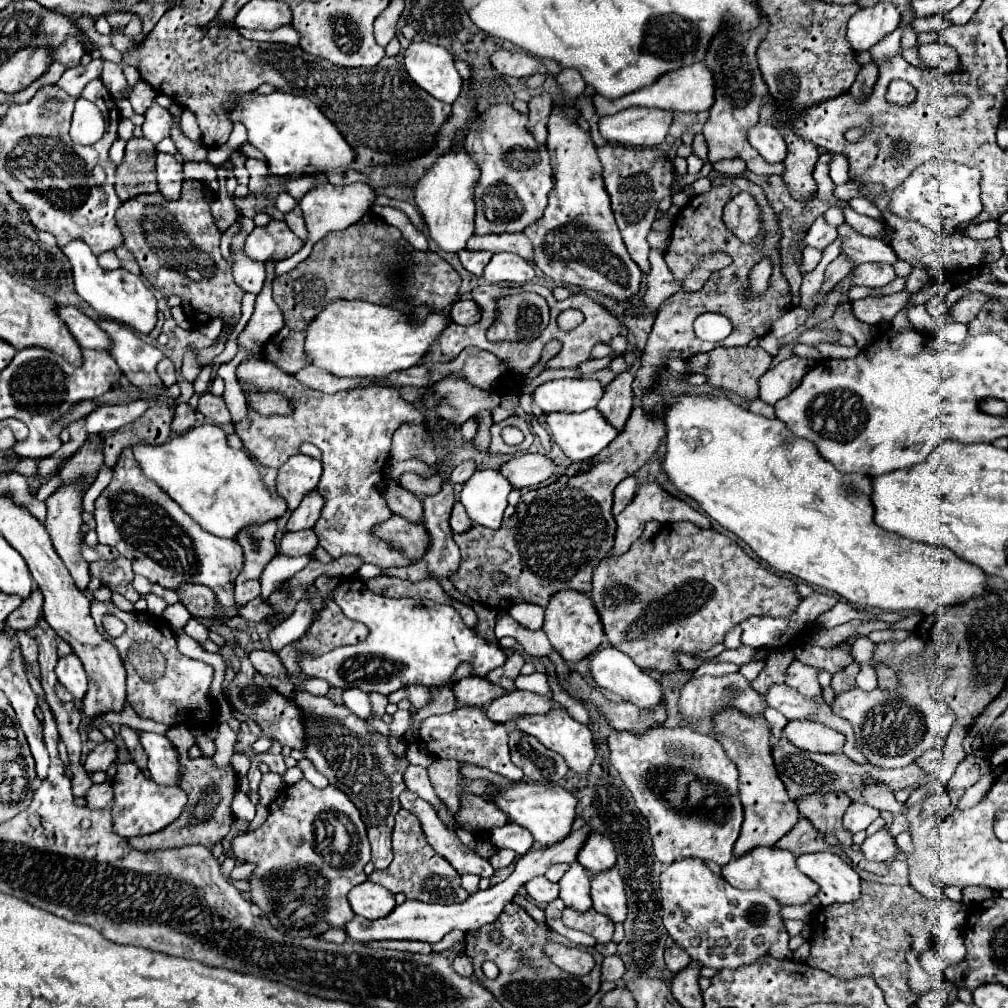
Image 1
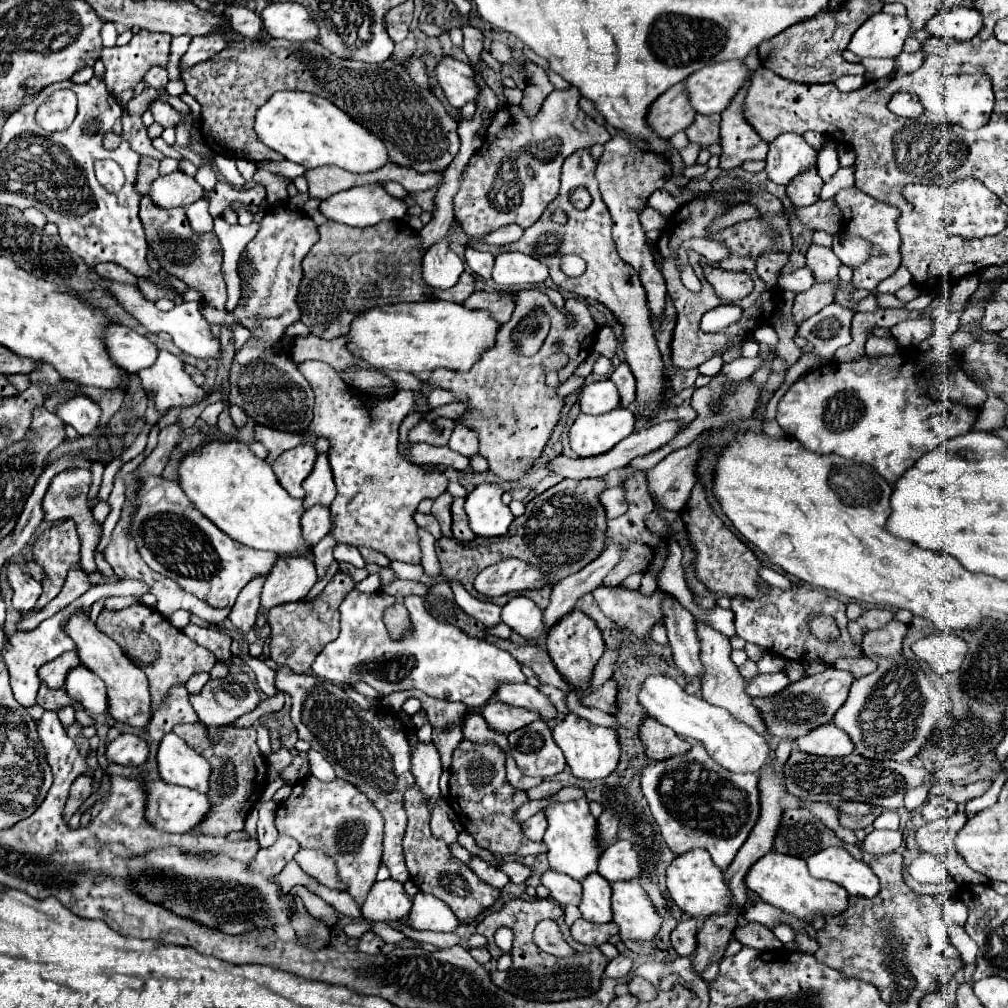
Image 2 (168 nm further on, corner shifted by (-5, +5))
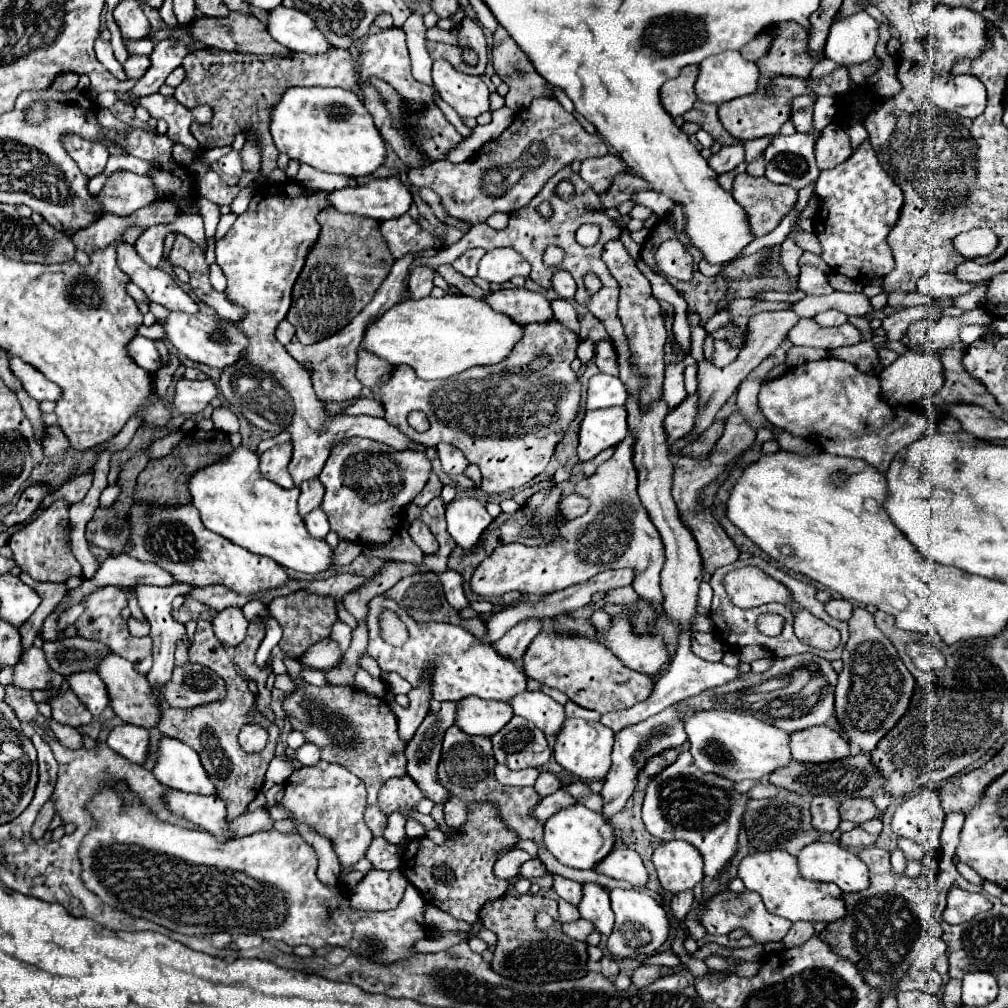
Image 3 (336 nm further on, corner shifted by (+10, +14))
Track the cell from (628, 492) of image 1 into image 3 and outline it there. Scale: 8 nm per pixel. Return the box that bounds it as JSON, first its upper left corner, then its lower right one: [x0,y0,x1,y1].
[560,492,590,520]

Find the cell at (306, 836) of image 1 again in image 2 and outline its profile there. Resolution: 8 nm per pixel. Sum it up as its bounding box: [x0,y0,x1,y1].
[277,775,383,905]

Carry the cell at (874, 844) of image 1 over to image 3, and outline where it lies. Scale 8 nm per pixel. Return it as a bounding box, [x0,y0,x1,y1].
[840,826,878,848]

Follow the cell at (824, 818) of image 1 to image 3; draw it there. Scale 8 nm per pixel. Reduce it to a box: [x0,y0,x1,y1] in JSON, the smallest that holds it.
[840,798,878,824]

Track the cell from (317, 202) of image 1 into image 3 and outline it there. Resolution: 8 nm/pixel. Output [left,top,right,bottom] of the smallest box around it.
[328,178,412,220]

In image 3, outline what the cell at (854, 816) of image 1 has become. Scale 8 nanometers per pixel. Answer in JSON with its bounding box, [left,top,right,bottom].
[812,796,840,832]

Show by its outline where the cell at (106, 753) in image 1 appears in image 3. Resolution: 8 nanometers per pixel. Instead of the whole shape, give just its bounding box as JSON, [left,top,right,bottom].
[106,724,148,764]

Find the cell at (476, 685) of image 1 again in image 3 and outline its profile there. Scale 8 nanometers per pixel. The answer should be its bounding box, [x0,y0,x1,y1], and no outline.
[510,692,564,736]

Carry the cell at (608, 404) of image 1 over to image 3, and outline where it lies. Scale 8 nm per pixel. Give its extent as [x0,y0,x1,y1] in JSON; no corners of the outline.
[596,340,618,376]

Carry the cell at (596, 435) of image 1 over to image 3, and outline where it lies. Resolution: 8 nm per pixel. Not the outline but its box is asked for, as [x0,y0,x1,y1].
[578,406,628,462]

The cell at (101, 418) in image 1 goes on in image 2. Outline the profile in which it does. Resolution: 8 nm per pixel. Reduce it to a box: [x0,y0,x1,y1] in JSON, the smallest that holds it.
[55,395,101,437]

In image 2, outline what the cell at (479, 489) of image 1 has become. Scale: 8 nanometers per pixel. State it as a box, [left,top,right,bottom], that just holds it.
[465,483,515,537]

